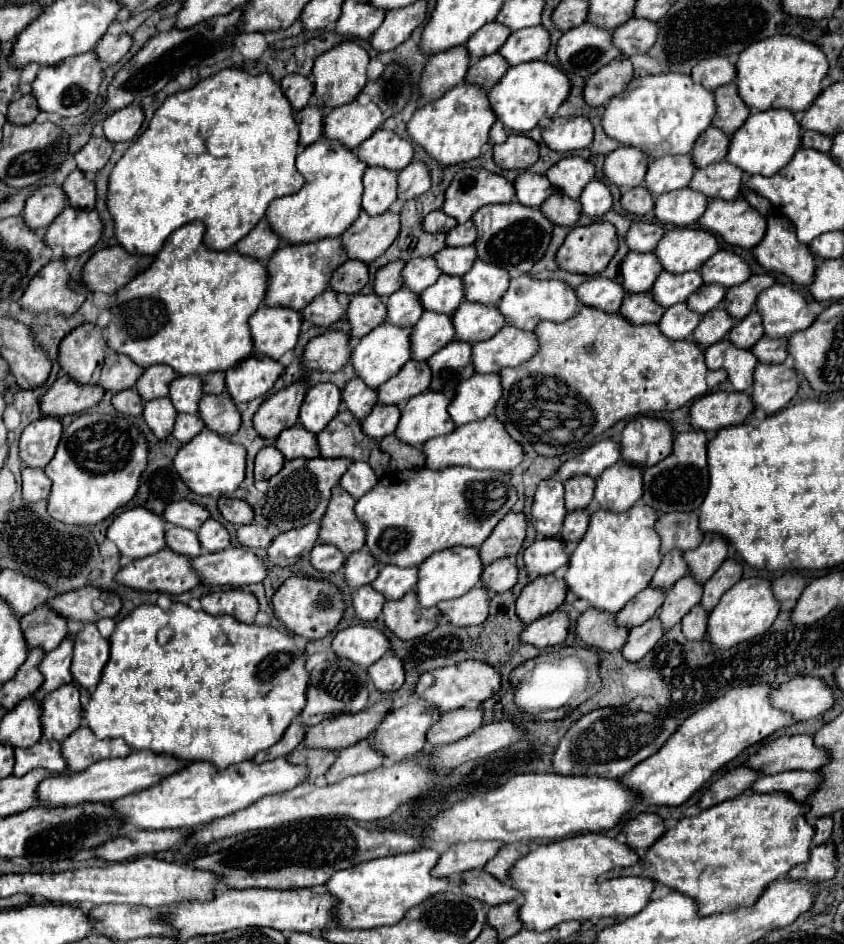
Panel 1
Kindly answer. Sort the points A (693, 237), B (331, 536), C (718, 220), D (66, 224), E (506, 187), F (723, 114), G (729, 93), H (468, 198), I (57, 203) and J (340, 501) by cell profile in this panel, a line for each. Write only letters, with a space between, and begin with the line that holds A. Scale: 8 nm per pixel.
A
B J
C
D
E H
F G
I

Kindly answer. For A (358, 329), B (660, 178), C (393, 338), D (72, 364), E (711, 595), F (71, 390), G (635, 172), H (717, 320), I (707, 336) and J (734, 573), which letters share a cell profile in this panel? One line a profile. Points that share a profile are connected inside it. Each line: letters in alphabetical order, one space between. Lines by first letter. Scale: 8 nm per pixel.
A
B
C
D
E J
F
G
H I

